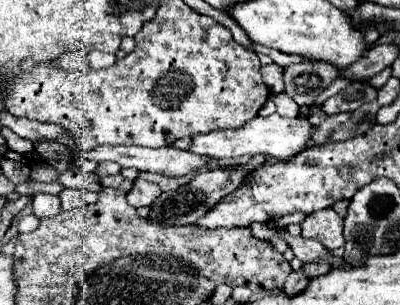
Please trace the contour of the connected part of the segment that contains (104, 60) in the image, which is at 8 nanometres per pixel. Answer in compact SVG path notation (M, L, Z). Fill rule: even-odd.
M90 52L90 54L86 56L86 60L88 60L88 66L90 66L92 70L108 68L108 66L112 66L112 64L116 62L114 54L106 54L106 52Z

